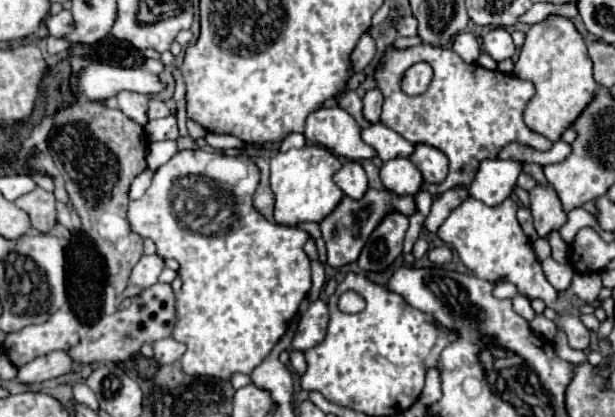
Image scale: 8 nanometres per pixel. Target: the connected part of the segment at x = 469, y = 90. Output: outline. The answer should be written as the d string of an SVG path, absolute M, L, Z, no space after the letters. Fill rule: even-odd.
M416 45L404 51L396 51L390 47L382 69L378 69L374 77L378 81L378 89L384 93L380 121L410 143L426 143L444 151L450 161L446 179L438 185L426 185L432 195L440 195L456 185L468 187L480 161L496 159L498 151L512 141L530 145L540 151L552 147L552 141L528 129L522 121L524 109L534 95L534 85L530 81L522 81L500 71L488 71L480 65L468 65L452 49ZM420 61L432 67L432 83L424 95L404 95L400 89L404 71Z

